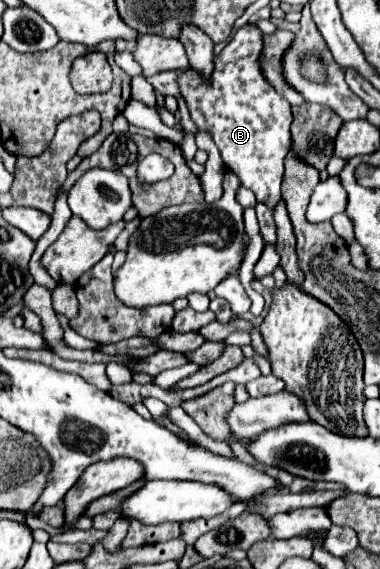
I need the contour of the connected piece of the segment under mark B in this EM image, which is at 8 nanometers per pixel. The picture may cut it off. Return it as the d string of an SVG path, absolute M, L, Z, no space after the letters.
M244 25L234 39L214 57L214 73L206 81L196 71L180 75L180 93L190 107L190 115L200 131L210 131L224 165L234 171L242 187L254 191L256 199L274 211L282 199L280 183L284 175L284 159L290 151L290 103L282 99L264 79L258 57L262 53L262 33Z

